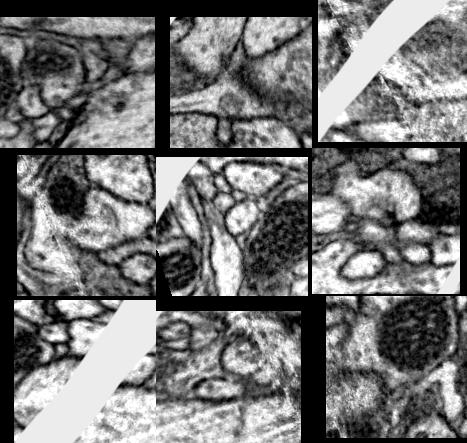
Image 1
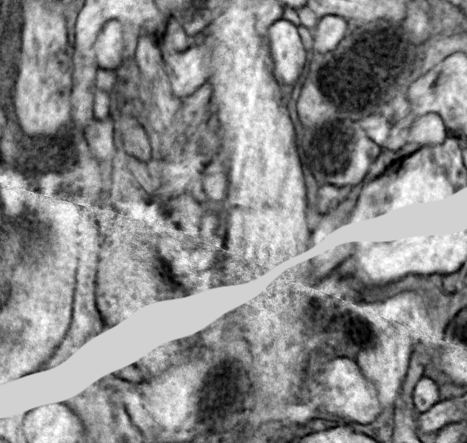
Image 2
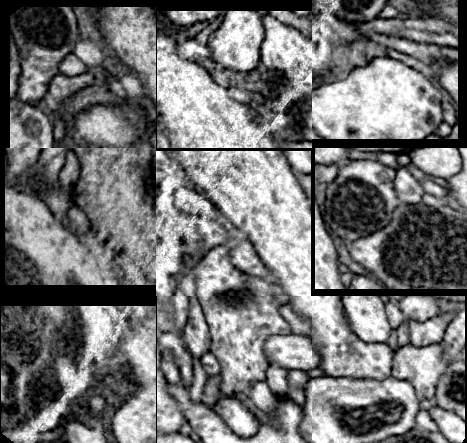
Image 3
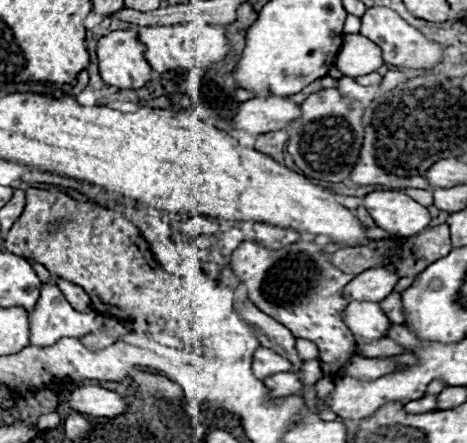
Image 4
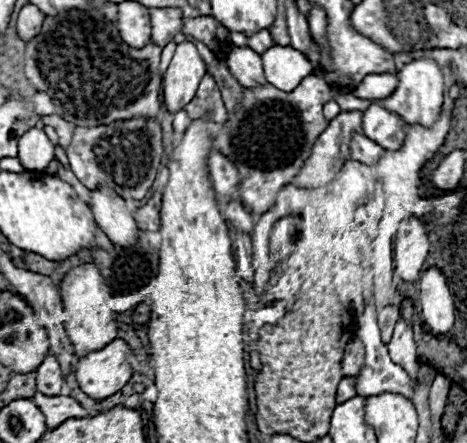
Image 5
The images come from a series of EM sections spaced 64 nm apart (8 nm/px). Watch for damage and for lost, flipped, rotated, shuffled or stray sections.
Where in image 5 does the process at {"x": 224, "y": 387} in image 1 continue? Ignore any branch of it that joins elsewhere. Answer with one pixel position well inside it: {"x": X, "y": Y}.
{"x": 227, "y": 180}

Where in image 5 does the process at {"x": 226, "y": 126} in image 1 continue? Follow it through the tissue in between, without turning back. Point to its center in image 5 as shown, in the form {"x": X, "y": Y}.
{"x": 353, "y": 359}

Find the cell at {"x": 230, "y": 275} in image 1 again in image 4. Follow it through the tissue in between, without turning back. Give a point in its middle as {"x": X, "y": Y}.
{"x": 454, "y": 199}

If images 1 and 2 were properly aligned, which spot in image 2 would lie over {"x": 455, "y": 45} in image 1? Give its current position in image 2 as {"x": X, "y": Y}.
{"x": 46, "y": 269}

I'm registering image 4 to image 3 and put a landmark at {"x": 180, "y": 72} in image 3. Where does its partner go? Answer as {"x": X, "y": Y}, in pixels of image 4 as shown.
{"x": 93, "y": 127}

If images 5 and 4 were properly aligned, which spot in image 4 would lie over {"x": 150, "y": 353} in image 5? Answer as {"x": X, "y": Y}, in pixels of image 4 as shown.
{"x": 128, "y": 102}

